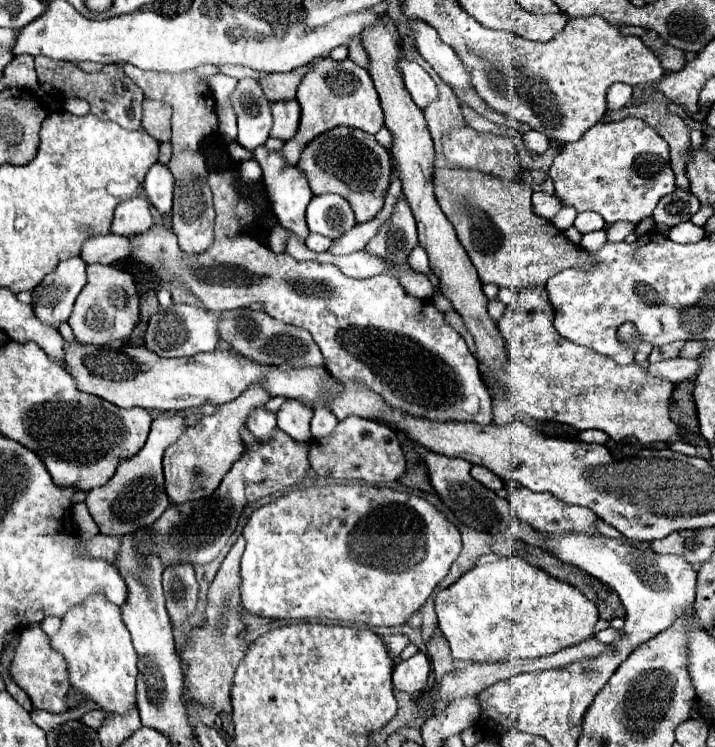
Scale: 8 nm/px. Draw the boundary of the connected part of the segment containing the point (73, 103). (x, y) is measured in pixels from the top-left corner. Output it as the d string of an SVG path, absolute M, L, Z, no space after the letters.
M70 98L70 100L64 102L64 110L72 112L72 114L76 114L76 116L84 116L84 114L90 112L90 106L88 106L84 100L80 100L80 98L74 98L74 100Z

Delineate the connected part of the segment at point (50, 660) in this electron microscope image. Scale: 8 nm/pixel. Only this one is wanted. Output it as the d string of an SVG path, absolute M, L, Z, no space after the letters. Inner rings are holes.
M40 624L26 626L22 630L22 638L20 638L20 644L16 646L16 654L14 654L14 660L10 666L10 674L12 674L14 682L30 696L34 710L46 710L46 712L54 712L54 714L62 714L68 710L64 704L66 692L70 690L68 664L60 652L52 650L50 638L44 634Z

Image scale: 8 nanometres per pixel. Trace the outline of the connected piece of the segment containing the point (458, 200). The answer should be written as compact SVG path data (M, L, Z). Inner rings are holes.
M434 168L434 196L456 228L458 240L468 252L478 276L484 284L492 282L508 288L528 288L546 284L564 268L594 268L596 260L572 244L552 222L532 212L532 188L526 184L510 184L472 170Z

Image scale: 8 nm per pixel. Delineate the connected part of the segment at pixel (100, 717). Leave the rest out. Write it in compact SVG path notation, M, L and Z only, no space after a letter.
M90 710L90 712L86 712L86 714L82 716L82 722L84 722L84 724L88 724L90 728L98 730L98 728L102 726L104 718L106 718L106 714L104 714L102 710Z

